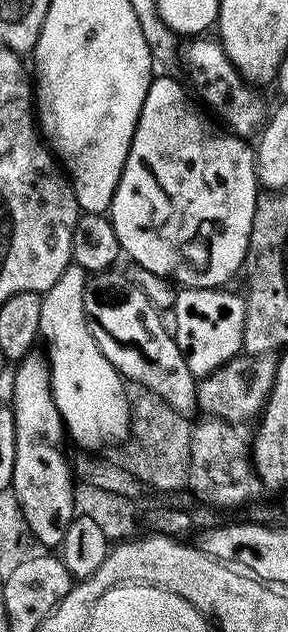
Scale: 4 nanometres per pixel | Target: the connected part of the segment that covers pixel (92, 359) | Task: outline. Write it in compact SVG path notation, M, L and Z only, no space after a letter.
M68 264L66 270L62 270L58 282L50 286L50 290L42 293L42 322L40 323L40 336L48 343L46 359L50 370L50 382L54 402L58 406L60 416L64 419L64 427L67 435L74 443L84 450L100 450L105 447L105 435L112 434L116 438L124 438L129 433L129 425L132 422L132 409L129 407L129 393L124 393L125 381L119 372L106 362L106 354L98 350L98 342L94 342L94 334L90 334L90 326L86 318L86 282L89 273L82 266Z

